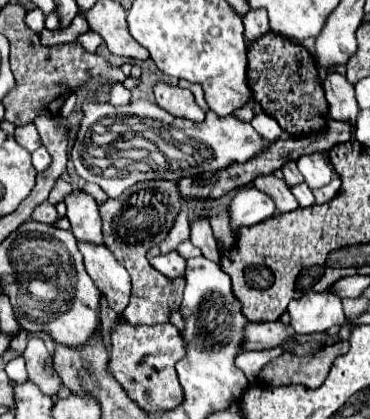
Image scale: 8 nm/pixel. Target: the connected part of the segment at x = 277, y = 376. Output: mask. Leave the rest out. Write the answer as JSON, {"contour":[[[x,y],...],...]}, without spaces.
{"contour":[[[336,341],[332,345],[324,345],[320,351],[316,351],[310,357],[296,357],[288,351],[280,355],[278,359],[266,363],[258,375],[258,383],[262,385],[306,385],[308,389],[320,387],[328,371],[338,355],[344,355],[348,351],[348,341]]]}

